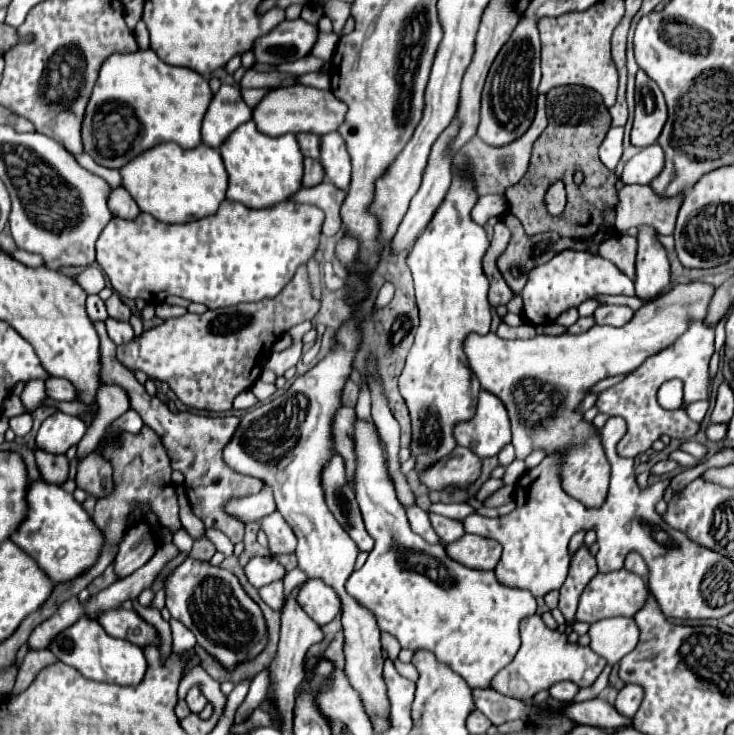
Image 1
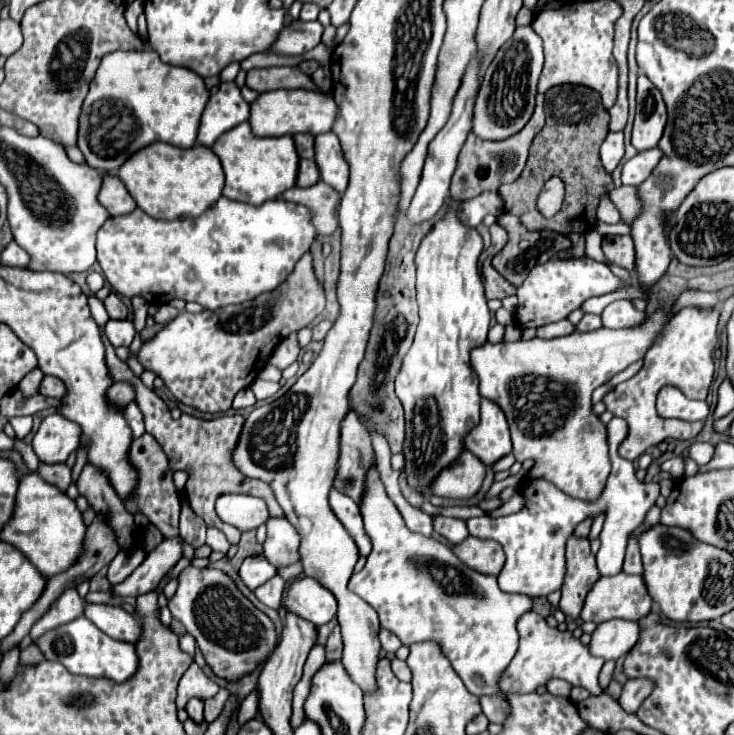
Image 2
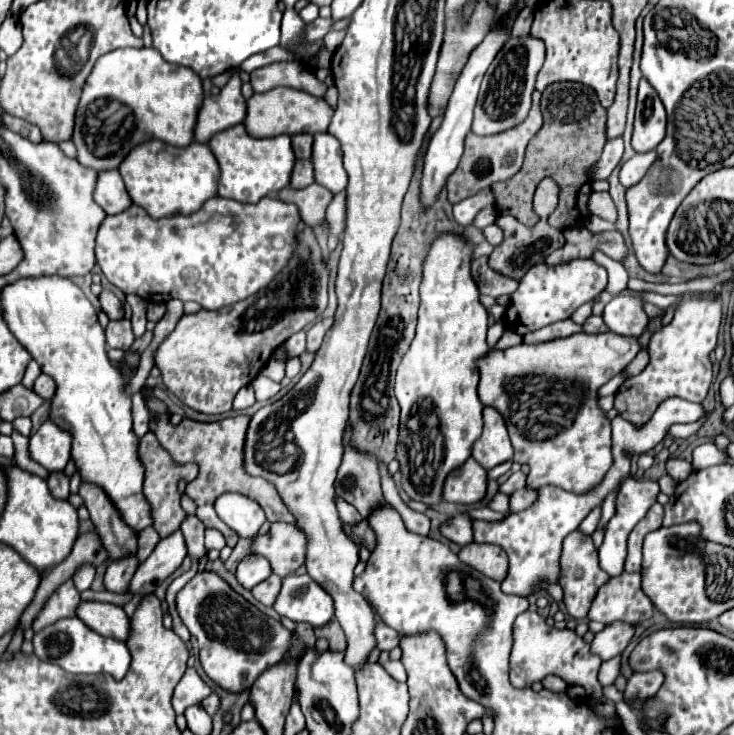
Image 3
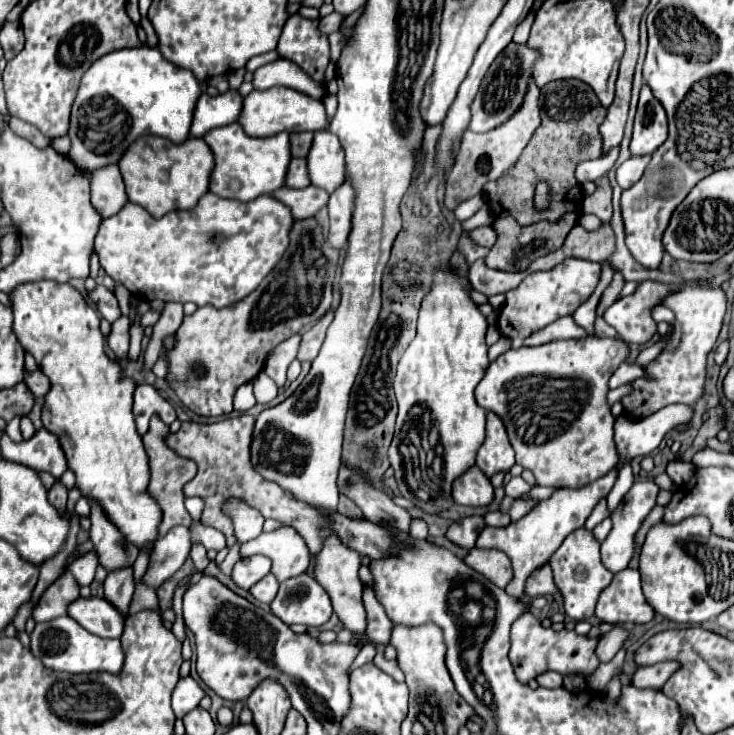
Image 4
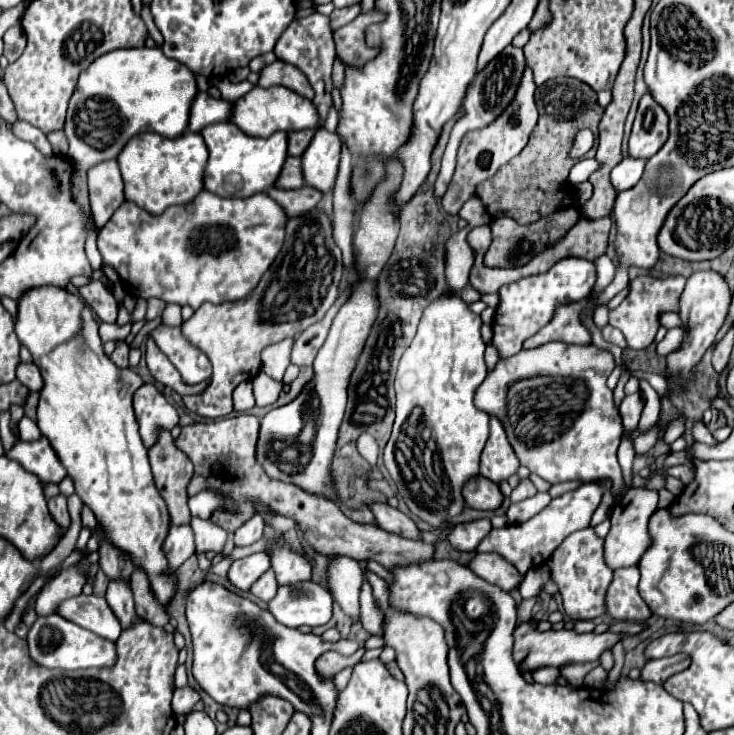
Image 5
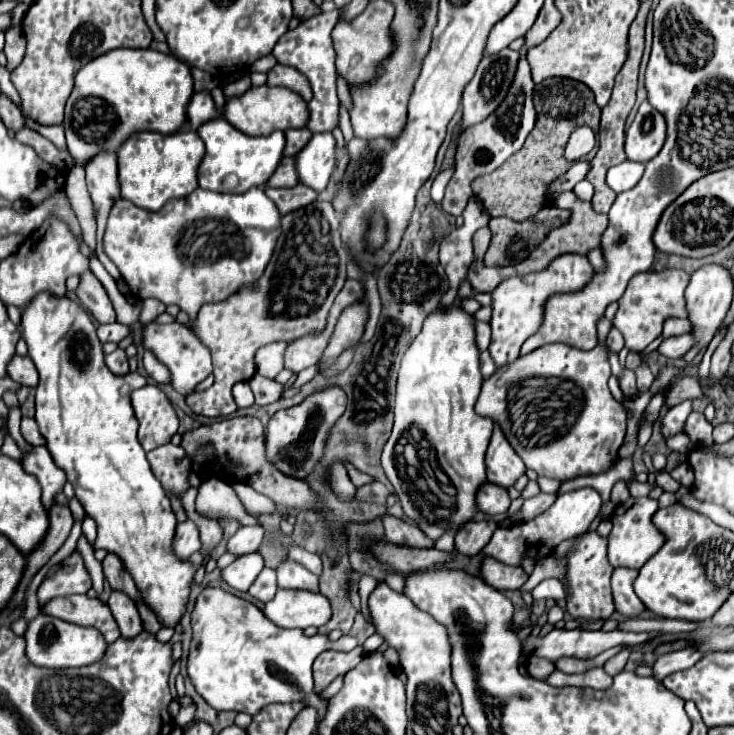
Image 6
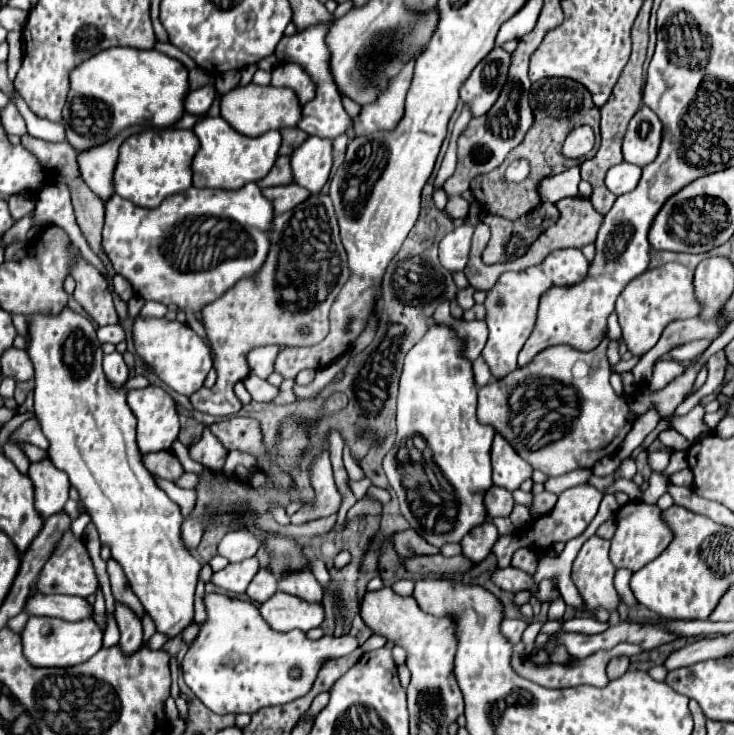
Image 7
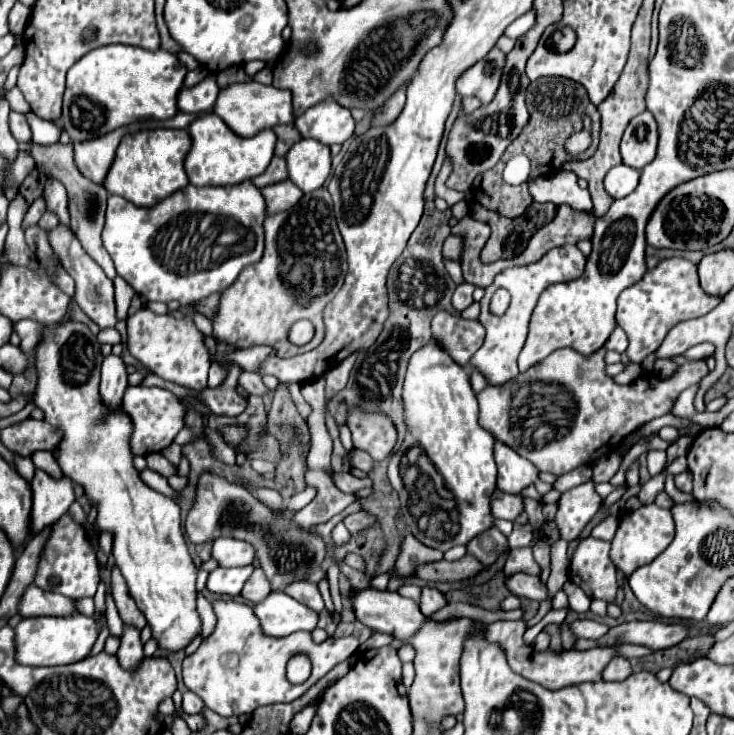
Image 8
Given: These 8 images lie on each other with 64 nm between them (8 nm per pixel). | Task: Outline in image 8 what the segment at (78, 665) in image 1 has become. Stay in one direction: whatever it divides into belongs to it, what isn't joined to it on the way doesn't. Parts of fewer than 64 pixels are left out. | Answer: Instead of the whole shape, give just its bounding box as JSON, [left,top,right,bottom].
[14,612,98,666]

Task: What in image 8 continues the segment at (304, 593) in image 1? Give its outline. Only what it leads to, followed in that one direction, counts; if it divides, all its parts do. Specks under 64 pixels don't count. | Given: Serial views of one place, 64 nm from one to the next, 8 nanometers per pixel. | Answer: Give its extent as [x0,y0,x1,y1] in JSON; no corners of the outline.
[252,592,318,636]

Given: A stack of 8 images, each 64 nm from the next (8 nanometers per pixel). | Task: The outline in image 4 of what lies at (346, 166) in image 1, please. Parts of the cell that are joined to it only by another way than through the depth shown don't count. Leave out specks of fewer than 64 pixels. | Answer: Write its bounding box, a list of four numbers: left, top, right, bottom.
[306,132,344,192]

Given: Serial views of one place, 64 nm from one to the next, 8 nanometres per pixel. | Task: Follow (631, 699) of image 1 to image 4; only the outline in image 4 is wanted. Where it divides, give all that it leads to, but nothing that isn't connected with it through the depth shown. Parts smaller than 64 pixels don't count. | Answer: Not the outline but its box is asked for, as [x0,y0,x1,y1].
[632,662,680,688]

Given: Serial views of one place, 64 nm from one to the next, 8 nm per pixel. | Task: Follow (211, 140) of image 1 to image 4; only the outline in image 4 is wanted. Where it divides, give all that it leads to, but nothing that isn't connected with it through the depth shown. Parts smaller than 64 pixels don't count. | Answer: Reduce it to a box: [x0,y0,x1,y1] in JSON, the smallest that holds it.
[190,70,244,138]

